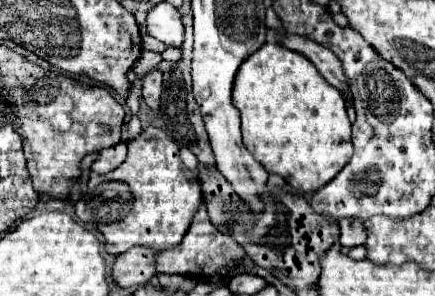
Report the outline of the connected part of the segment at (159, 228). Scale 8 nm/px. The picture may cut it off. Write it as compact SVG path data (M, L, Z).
M149 126L127 142L127 160L109 174L91 174L87 198L75 204L81 222L95 224L105 236L109 254L123 254L133 246L147 246L153 252L173 248L185 236L195 210L201 206L201 188L179 158L179 146L161 128Z

